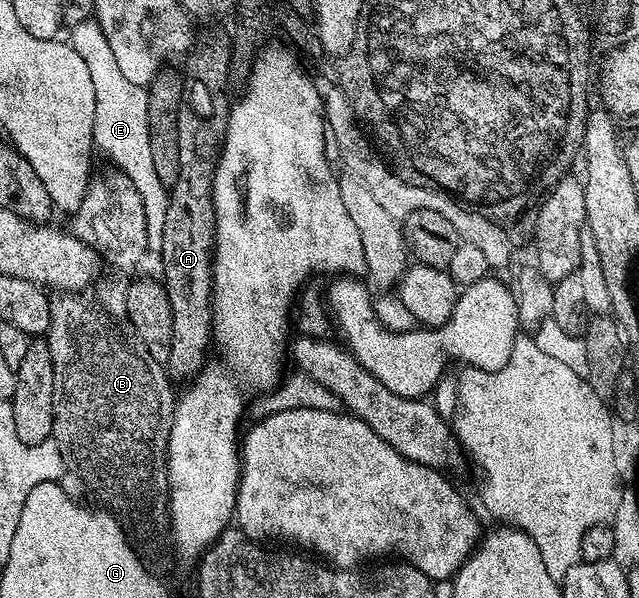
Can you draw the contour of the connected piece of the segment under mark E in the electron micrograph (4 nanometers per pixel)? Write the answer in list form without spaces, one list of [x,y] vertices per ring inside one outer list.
[[[96,18],[84,19],[68,34],[69,46],[79,53],[79,57],[83,57],[91,73],[91,82],[95,85],[94,148],[98,152],[102,151],[139,193],[145,206],[147,248],[159,249],[163,245],[163,217],[167,217],[169,191],[161,184],[159,177],[155,177],[155,165],[151,162],[151,141],[147,129],[148,90],[131,85],[131,81],[123,77],[115,61],[115,53],[111,53],[111,45],[107,45],[107,37],[103,37],[103,29],[97,24]]]

